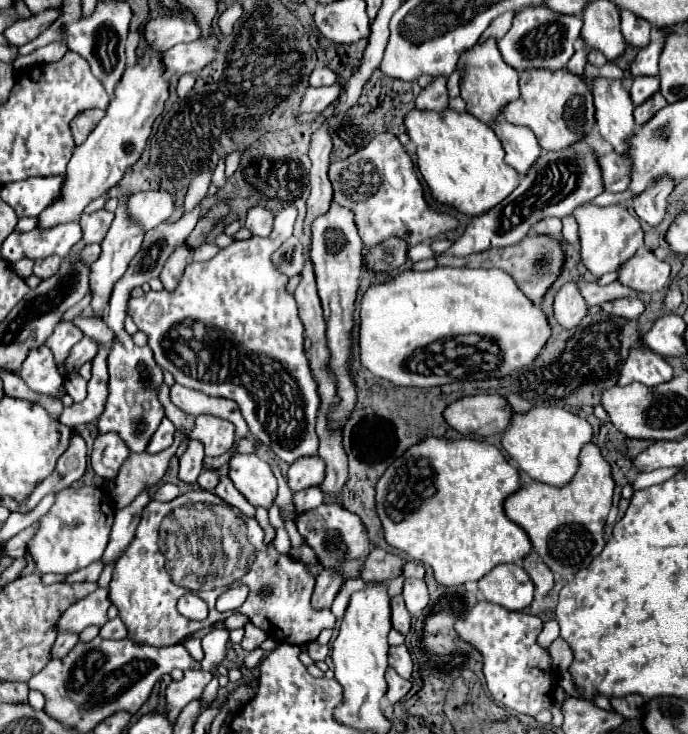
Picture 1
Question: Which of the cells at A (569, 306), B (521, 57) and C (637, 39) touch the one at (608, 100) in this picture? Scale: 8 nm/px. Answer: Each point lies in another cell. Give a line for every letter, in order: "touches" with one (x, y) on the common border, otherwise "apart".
A: apart
B: apart
C: apart

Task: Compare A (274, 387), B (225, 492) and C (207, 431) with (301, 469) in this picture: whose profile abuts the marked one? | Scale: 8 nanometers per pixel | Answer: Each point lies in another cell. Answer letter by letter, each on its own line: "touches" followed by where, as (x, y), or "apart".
A: touches (303, 456)
B: apart
C: apart

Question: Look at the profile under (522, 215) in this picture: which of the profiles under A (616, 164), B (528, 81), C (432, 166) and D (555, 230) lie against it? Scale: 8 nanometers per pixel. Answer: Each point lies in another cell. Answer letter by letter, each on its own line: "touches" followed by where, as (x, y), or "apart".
A: touches (599, 173)
B: touches (564, 148)
C: touches (499, 201)
D: touches (542, 220)

